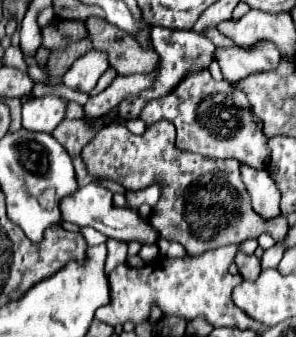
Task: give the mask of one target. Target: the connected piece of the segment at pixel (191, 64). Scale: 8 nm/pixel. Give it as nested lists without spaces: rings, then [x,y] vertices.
[[[152,27],[152,47],[160,57],[160,73],[156,75],[154,83],[144,89],[142,93],[134,95],[134,97],[126,97],[120,105],[118,105],[118,113],[124,119],[138,119],[146,101],[150,99],[158,99],[164,93],[170,93],[170,89],[174,89],[174,85],[178,85],[178,81],[182,81],[182,77],[186,77],[186,73],[198,73],[198,69],[208,69],[210,63],[216,59],[216,45],[204,37],[198,35],[194,31],[172,31],[172,29],[164,29],[164,27]]]

